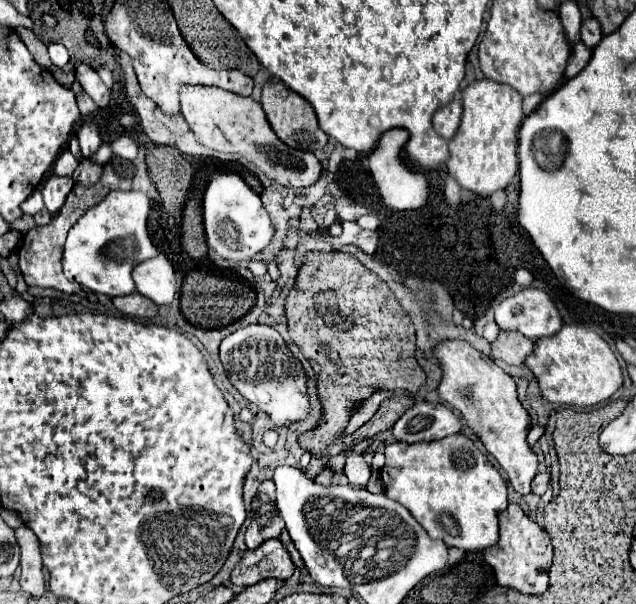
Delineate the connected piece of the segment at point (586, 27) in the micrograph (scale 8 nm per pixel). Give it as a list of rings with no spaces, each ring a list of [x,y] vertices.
[[[590,18],[582,24],[582,30],[580,30],[580,38],[582,42],[588,46],[588,48],[594,48],[600,40],[602,40],[602,32],[600,32],[600,24],[596,18]]]

